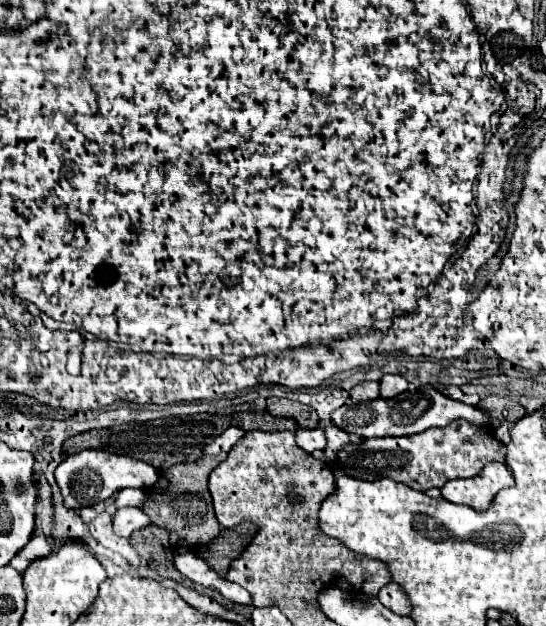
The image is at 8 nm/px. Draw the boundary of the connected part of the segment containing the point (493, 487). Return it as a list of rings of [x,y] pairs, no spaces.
[[[486,464],[482,476],[468,480],[450,480],[440,488],[442,498],[454,504],[466,504],[474,510],[482,510],[490,506],[490,500],[498,490],[514,484],[508,468],[504,464]]]

